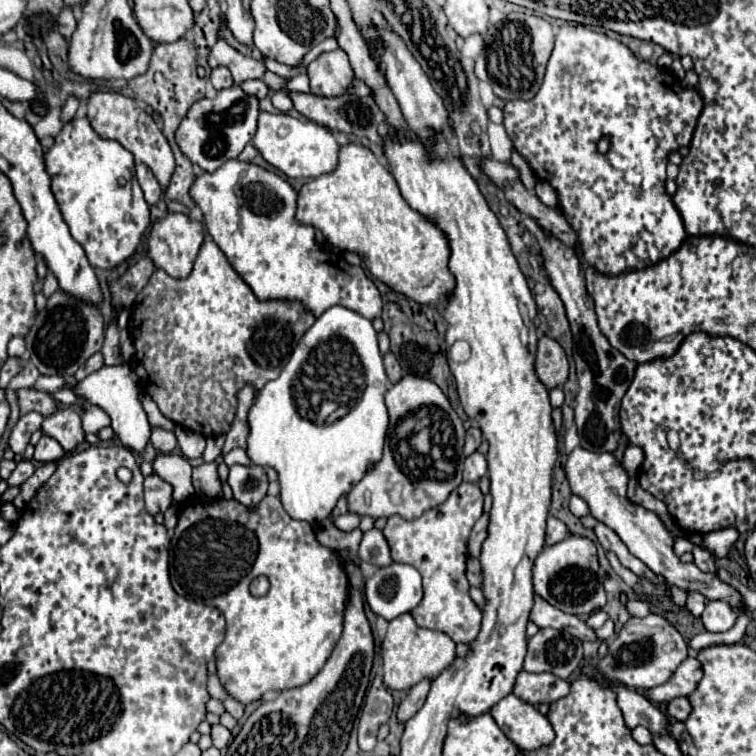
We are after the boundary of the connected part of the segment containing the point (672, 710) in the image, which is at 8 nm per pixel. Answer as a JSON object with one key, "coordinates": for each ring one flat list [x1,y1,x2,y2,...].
{"coordinates":[[676,697,676,699,672,699,666,705,666,711,668,711,670,717,674,717,678,721,686,721,688,715,690,715,690,711,692,711,692,707,690,707,690,701,686,697]]}

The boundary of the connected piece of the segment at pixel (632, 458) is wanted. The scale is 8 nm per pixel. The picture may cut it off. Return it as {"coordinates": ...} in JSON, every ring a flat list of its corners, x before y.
{"coordinates":[[628,447,622,459,622,467,630,477,636,477,636,469,640,469,640,461,644,461,644,453,640,453,640,449,636,447]]}

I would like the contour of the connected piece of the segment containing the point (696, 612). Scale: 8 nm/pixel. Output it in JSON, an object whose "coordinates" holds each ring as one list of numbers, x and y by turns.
{"coordinates":[[690,591,688,593,688,601,686,601,686,607,688,607,688,611,690,611,690,615,692,617,700,617,700,613,704,611,704,605,706,605,706,599,704,599,704,595,702,593,696,593,696,591]]}

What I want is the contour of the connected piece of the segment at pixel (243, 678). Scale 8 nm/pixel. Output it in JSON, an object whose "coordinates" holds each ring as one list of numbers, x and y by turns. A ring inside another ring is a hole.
{"coordinates":[[266,495,260,503,256,505,242,505,238,503,236,499,212,499,212,501,206,501,206,499,198,499,198,501,192,501,188,503,180,517,178,517,178,525,174,529,174,535,172,535,172,547,170,547,170,581,172,581,172,587,178,595,186,597,186,599,200,599,204,601,206,605,214,605,218,607,224,617,226,617,226,637,224,641,218,645,216,649,216,665,218,665,218,677,222,681,222,685,226,687,226,691,230,693,230,697,234,697,236,701,240,701,242,705,248,705,250,701,256,701,260,699,266,691,282,691,282,689,292,689,292,687,300,687,300,685,306,685,326,663,326,659,330,657,336,641,340,639,340,633,342,633,342,621,344,621,344,605,346,605,346,599,348,599,348,577,340,565,340,557,336,551,324,547,318,543,316,539,316,525,312,527,312,523,308,521,296,521,292,519,278,497,272,497,272,495],[258,575,266,575,270,579,270,591,264,595,264,597,252,597,250,591,248,591,248,585,258,577]]}

